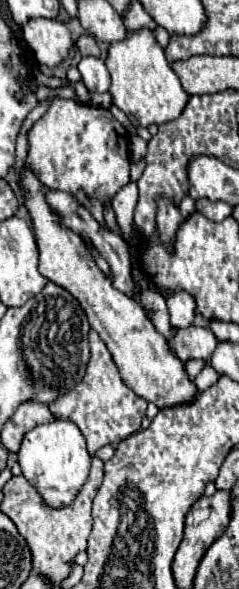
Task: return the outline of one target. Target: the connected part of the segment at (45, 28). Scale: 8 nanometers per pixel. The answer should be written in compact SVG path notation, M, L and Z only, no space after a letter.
M33 19L21 31L39 65L59 65L73 47L69 29L57 19Z

